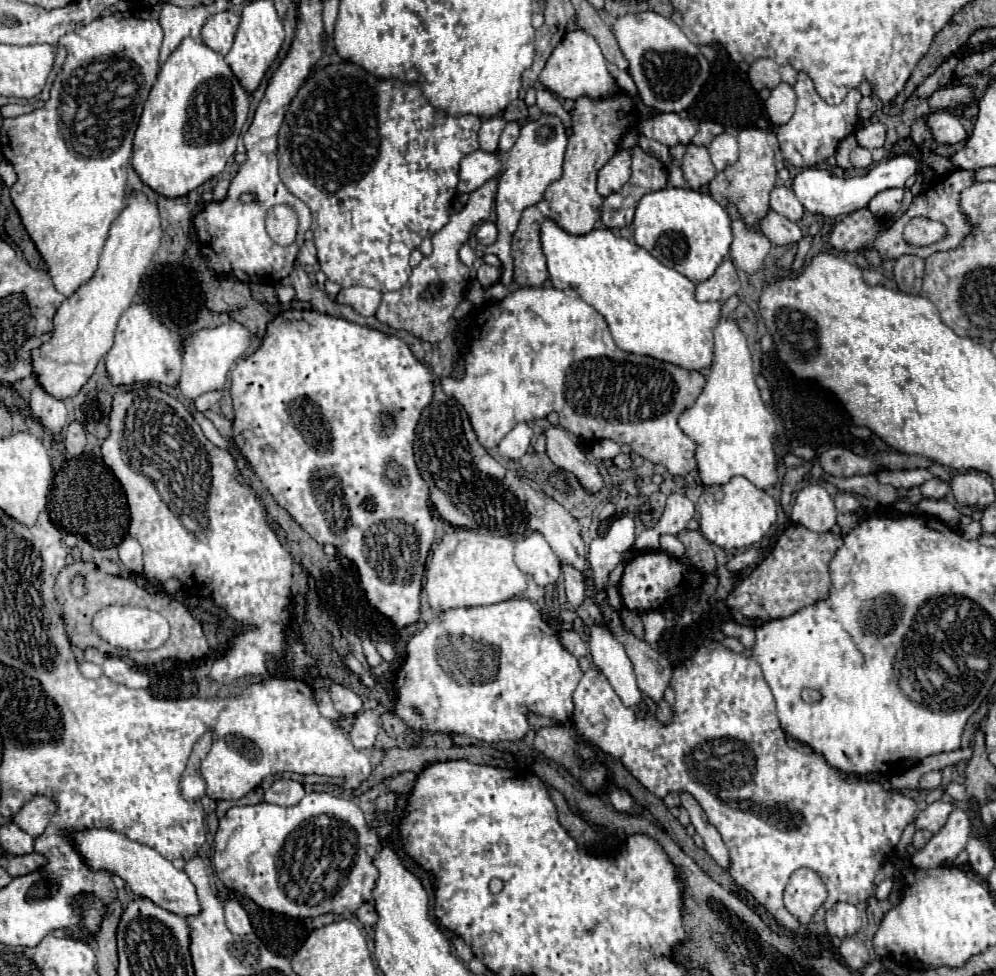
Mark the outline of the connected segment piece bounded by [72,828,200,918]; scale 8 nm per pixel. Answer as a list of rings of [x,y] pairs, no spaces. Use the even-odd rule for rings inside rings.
[[[82,830],[74,832],[72,840],[76,842],[80,854],[94,870],[108,870],[110,874],[118,874],[136,896],[148,898],[160,908],[166,908],[182,918],[194,916],[200,912],[200,902],[194,884],[190,882],[188,874],[184,870],[176,870],[170,860],[162,858],[156,850],[132,842],[126,836],[112,832],[112,830]]]

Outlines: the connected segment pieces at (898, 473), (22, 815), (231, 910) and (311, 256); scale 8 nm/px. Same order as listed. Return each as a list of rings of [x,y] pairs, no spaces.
[[[916,468],[916,470],[880,470],[876,474],[878,482],[882,484],[890,484],[894,488],[914,488],[914,486],[920,486],[928,480],[932,480],[934,476],[928,472],[928,470],[922,470],[922,468]]]
[[[36,796],[32,802],[28,802],[16,816],[14,822],[28,832],[32,838],[40,836],[44,832],[44,828],[48,826],[50,818],[56,812],[56,804],[54,800],[46,798],[46,796]]]
[[[228,900],[226,906],[226,926],[230,928],[232,934],[250,934],[252,932],[252,924],[250,918],[246,914],[246,910],[236,902],[236,900]]]
[[[306,240],[306,242],[300,246],[298,262],[305,265],[314,265],[318,263],[317,251],[316,248],[314,248],[314,242],[312,242],[312,240]]]

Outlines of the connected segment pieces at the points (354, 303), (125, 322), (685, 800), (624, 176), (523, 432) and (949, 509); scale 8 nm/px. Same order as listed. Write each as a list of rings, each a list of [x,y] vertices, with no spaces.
[[[356,286],[356,288],[344,290],[344,296],[336,296],[336,302],[352,306],[354,312],[368,318],[368,316],[374,316],[374,312],[376,312],[376,308],[380,304],[380,298],[382,298],[382,292],[378,292],[374,288]]]
[[[144,304],[130,306],[116,328],[114,346],[106,354],[106,374],[114,386],[132,386],[132,384],[164,384],[178,386],[182,372],[182,352],[172,340],[170,330],[154,320],[150,310]]]
[[[680,794],[682,798],[682,806],[688,810],[690,814],[690,822],[694,824],[696,832],[702,836],[704,840],[704,846],[706,846],[706,852],[716,860],[718,866],[722,866],[724,870],[730,868],[730,854],[718,834],[718,830],[706,820],[706,814],[702,812],[700,804],[690,796],[690,794]]]
[[[618,150],[598,170],[598,194],[608,196],[618,192],[630,178],[630,150]]]
[[[516,424],[498,444],[498,454],[502,458],[520,460],[532,442],[532,428],[528,424]]]
[[[922,500],[918,504],[918,510],[930,518],[936,518],[936,520],[942,520],[944,524],[952,524],[952,526],[958,526],[960,522],[960,512],[954,504],[948,504],[946,500]]]

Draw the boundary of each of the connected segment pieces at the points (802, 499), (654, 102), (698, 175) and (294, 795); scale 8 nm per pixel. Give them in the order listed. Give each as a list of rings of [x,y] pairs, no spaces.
[[[808,484],[798,492],[790,520],[812,532],[830,532],[836,526],[836,516],[830,492],[822,484]]]
[[[656,12],[626,14],[614,22],[616,40],[630,62],[630,76],[636,82],[638,96],[646,106],[660,112],[682,112],[700,94],[710,78],[710,64],[700,48],[692,44],[678,24]]]
[[[690,144],[684,154],[682,172],[684,172],[684,178],[692,190],[700,190],[702,186],[710,184],[710,180],[716,176],[716,168],[710,160],[708,148]]]
[[[278,778],[264,794],[264,800],[270,804],[280,804],[280,806],[294,806],[306,796],[306,790],[300,782],[296,780],[286,780]]]

